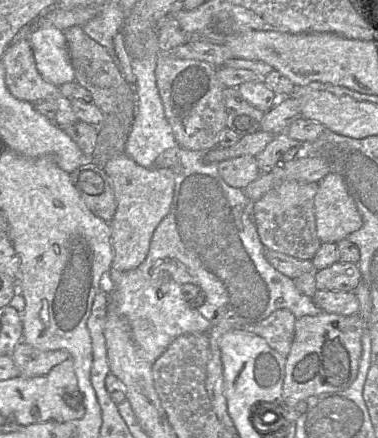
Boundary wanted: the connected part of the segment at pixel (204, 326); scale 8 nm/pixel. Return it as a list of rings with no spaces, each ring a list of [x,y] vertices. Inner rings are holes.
[[[154,33],[153,36],[148,40],[146,47],[147,47],[146,53],[141,58],[130,57],[132,70],[136,78],[136,82],[135,85],[133,86],[133,89],[137,101],[137,108],[136,115],[131,126],[131,130],[128,134],[127,141],[125,143],[124,152],[128,157],[130,157],[138,165],[144,168],[149,169],[166,168],[171,170],[174,174],[175,180],[174,196],[169,213],[163,218],[163,220],[159,223],[159,225],[157,226],[157,228],[153,233],[149,246],[149,252],[143,263],[141,263],[137,268],[124,273],[113,270],[109,271],[110,280],[112,282],[107,282],[106,285],[104,286],[106,292],[108,293],[109,302],[111,303],[113,309],[118,315],[123,317],[129,324],[133,340],[137,345],[141,355],[145,359],[153,363],[165,352],[168,346],[179,336],[191,333],[208,334],[208,332],[210,331],[211,327],[214,324],[224,320],[238,325],[256,324],[266,319],[272,312],[278,309],[289,310],[290,312],[293,313],[296,319],[305,315],[316,316],[318,314],[321,314],[324,311],[313,302],[312,298],[298,291],[298,289],[294,284],[294,281],[291,278],[285,276],[284,274],[276,270],[267,261],[264,254],[264,246],[259,238],[255,223],[252,219],[252,205],[254,202],[251,201],[245,195],[242,189],[233,188],[228,184],[226,184],[226,182],[219,175],[217,163],[204,162],[204,156],[206,154],[205,151],[188,150],[179,146],[178,143],[176,142],[172,128],[165,117],[164,106],[156,83],[155,69],[156,69],[156,59],[159,52],[157,33]],[[188,283],[198,286],[205,295],[205,302],[198,309],[191,308],[182,295],[182,286]]]

